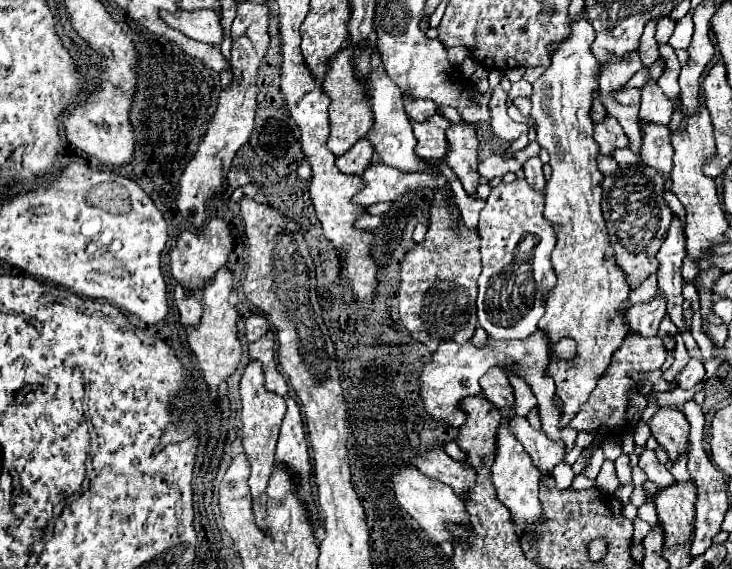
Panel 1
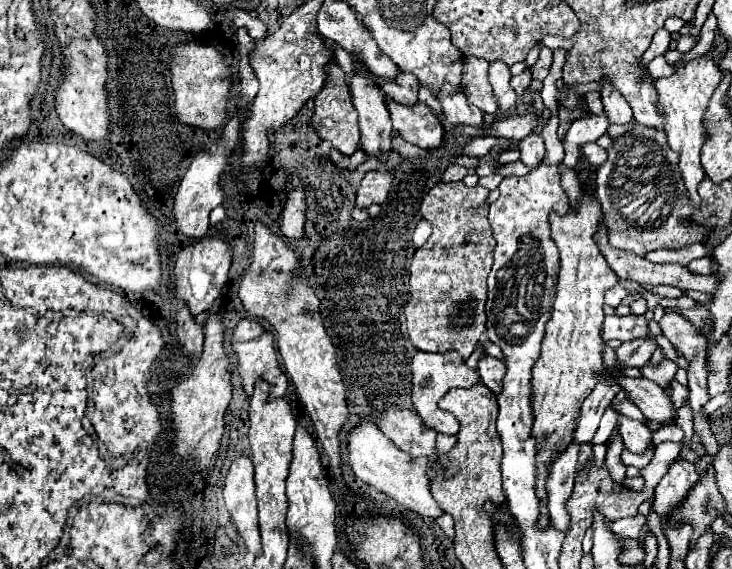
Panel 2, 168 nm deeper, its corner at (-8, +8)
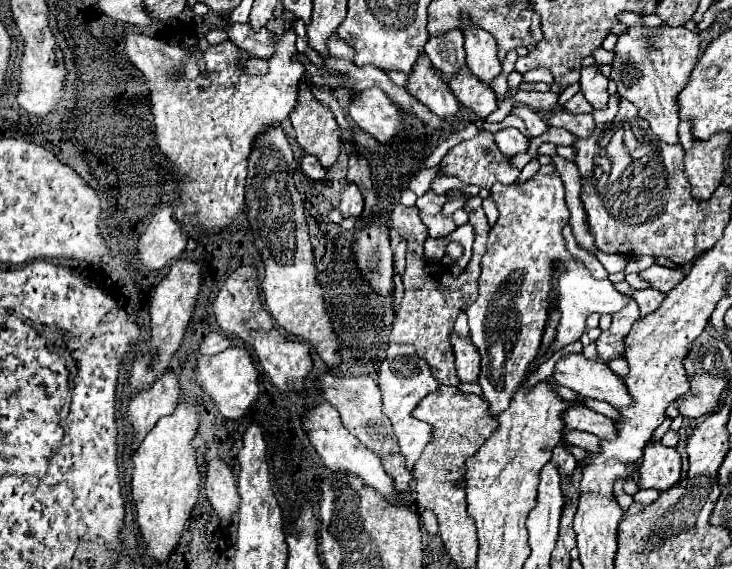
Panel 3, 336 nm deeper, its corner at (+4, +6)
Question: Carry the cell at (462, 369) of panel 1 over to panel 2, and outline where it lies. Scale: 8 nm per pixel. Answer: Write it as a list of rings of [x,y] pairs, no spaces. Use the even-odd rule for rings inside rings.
[[[416,352],[412,362],[410,362],[410,384],[412,384],[412,404],[422,418],[424,426],[438,432],[438,434],[448,434],[454,436],[458,432],[458,420],[452,414],[446,414],[438,408],[438,400],[452,388],[470,388],[478,382],[478,372],[470,370],[464,366],[460,354],[456,352],[446,352],[446,354],[430,354],[430,352]]]

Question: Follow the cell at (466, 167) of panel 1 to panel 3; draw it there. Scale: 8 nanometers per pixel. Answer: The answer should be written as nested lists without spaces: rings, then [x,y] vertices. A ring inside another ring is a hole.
[[[420,56],[420,60],[414,64],[414,72],[408,78],[406,90],[440,118],[450,118],[460,110],[460,104],[452,96],[448,84],[432,72],[432,64],[426,56]]]

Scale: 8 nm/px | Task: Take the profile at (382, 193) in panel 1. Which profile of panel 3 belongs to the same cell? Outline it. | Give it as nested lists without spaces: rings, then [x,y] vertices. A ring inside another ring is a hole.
[[[348,184],[348,188],[342,192],[340,196],[340,212],[344,214],[344,218],[348,216],[360,216],[364,210],[364,196],[360,192],[360,188],[356,184]]]

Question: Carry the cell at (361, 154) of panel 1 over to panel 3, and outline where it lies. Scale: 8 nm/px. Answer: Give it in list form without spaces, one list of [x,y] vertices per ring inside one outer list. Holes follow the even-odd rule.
[[[306,154],[306,156],[302,158],[302,170],[304,170],[304,174],[306,174],[308,178],[312,178],[312,180],[322,180],[322,178],[326,176],[326,172],[328,172],[328,170],[320,168],[318,158],[316,158],[316,156],[310,156],[310,154]]]

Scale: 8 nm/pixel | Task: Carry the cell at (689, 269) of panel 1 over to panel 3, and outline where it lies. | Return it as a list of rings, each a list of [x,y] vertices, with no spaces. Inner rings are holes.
[[[654,264],[654,266],[646,268],[646,270],[642,270],[640,276],[642,276],[644,280],[648,280],[648,282],[650,282],[654,288],[658,288],[660,292],[670,292],[670,290],[682,280],[684,274],[682,274],[680,268],[678,268],[678,270],[672,270],[672,268]]]

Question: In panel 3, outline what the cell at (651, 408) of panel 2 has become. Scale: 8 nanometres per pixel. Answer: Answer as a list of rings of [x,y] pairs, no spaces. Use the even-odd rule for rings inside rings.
[[[568,354],[556,362],[554,380],[582,396],[604,400],[616,408],[634,404],[628,386],[604,362],[592,362],[584,354]]]

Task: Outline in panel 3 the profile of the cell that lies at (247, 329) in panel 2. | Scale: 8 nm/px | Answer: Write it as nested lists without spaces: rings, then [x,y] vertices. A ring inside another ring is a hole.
[[[210,332],[200,344],[200,354],[218,354],[232,346],[232,338],[224,332]]]

